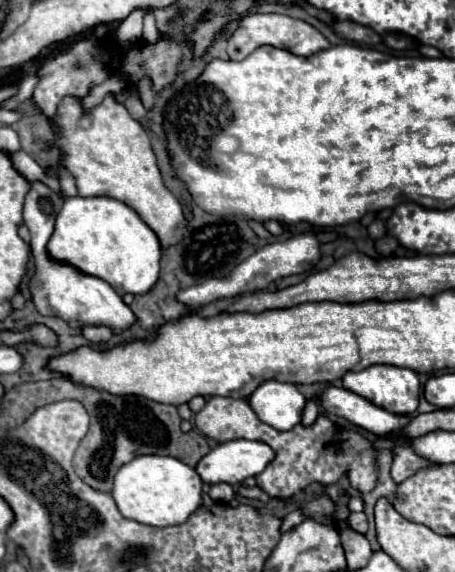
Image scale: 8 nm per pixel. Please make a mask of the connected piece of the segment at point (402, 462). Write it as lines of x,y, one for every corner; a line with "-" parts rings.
398,447
394,449
394,481
402,483
410,475
414,475
418,469
432,465
430,461
418,457
410,447

